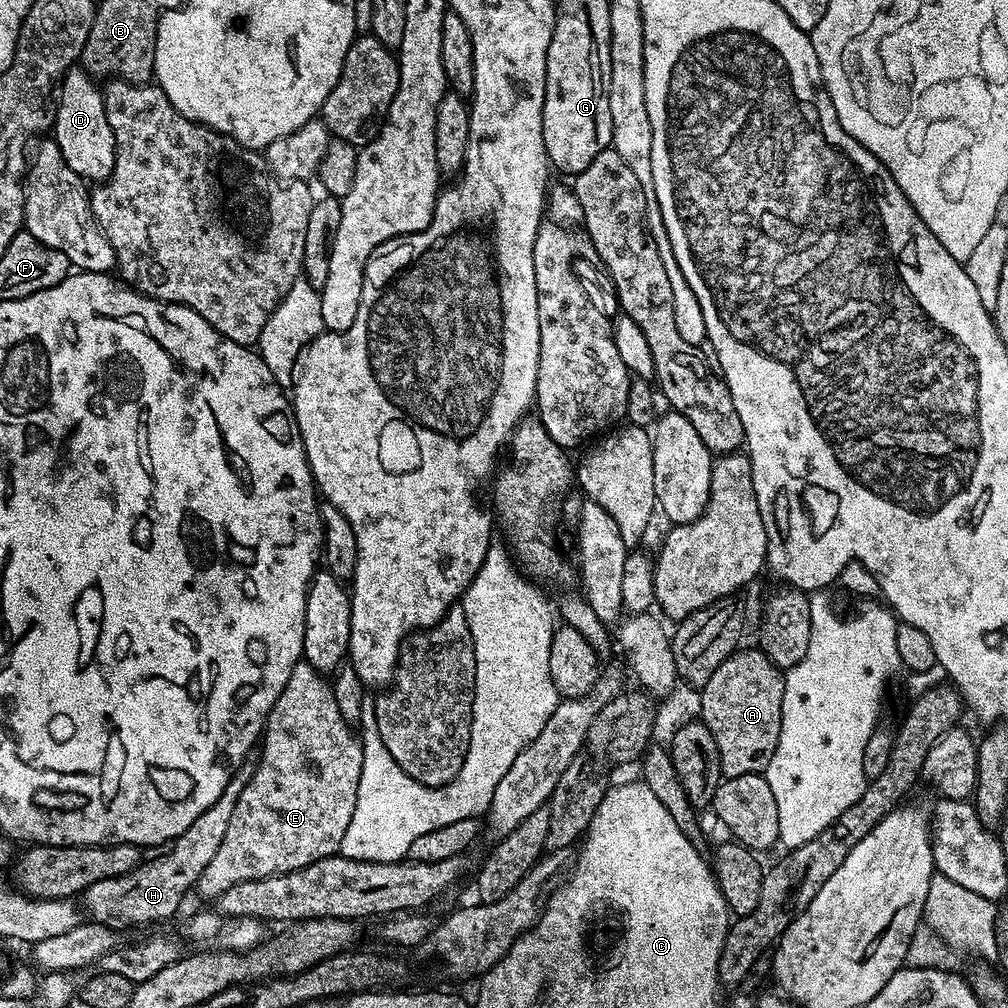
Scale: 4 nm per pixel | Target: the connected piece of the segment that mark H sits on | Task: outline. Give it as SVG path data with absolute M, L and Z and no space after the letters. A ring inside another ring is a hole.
M245 762L232 775L226 790L210 806L210 810L202 810L194 823L182 830L176 840L171 841L170 849L165 856L156 856L153 860L145 859L139 868L127 872L118 878L108 878L102 882L94 882L82 893L82 908L88 912L93 921L104 924L107 928L123 930L123 928L144 928L147 924L156 924L159 920L168 920L180 908L184 895L195 889L200 882L202 870L210 866L214 854L218 854L218 846L222 846L222 838L226 838L226 830L230 827L230 817L234 814L234 806L238 796L256 773L256 764Z

